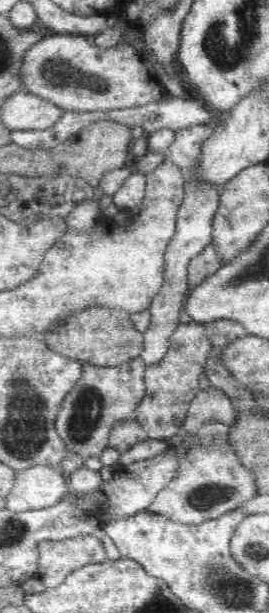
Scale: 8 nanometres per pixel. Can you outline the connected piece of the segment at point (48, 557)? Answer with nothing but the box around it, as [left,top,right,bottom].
[37,534,106,588]

